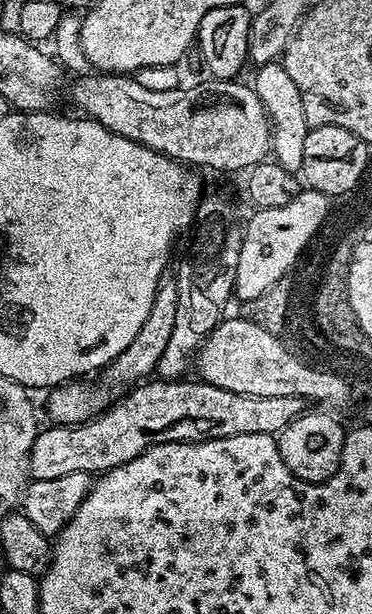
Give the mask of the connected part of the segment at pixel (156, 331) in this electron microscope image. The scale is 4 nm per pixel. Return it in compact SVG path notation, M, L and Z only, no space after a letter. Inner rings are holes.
M161 281L154 296L154 304L150 308L150 316L146 316L138 336L130 340L127 348L113 362L108 363L99 376L91 380L65 382L64 385L51 387L47 391L49 423L58 426L77 426L89 422L91 418L103 414L113 402L117 401L121 391L135 387L155 371L162 352L166 352L166 344L170 344L170 332L174 332L174 320L178 316L178 308L182 305L182 290L168 281ZM92 380L93 382L88 382Z

